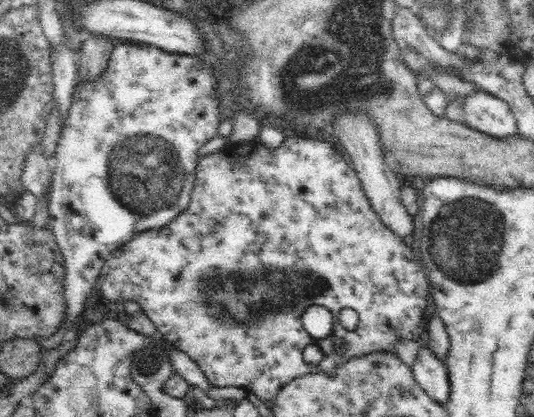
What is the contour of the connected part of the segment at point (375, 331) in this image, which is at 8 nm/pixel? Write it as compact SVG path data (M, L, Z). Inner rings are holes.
M272 126L281 128L285 134L285 142L275 149L267 148L259 135L251 138L248 143L237 143L235 146L227 146L224 150L209 154L199 159L197 178L193 190L191 204L185 212L173 219L165 228L155 228L141 232L135 239L117 247L111 256L104 262L101 272L97 276L97 290L101 296L111 303L129 300L137 302L144 314L153 321L158 328L159 336L167 342L172 342L179 350L182 350L197 363L209 386L219 388L247 388L259 399L273 401L282 386L290 380L299 378L309 372L325 371L330 374L336 371L339 365L345 364L350 358L361 356L363 353L375 350L392 350L393 340L397 336L415 340L423 340L421 327L418 325L424 316L430 295L430 284L427 271L423 262L417 258L415 250L407 246L399 233L391 229L379 216L379 213L369 201L367 191L357 173L357 169L350 159L335 141L319 140L319 138L307 138L299 132L295 132L291 126ZM309 306L325 306L331 310L334 317L333 332L324 339L313 338L304 324L301 322L305 310ZM344 308L357 311L359 322L353 331L345 329L339 321L339 315ZM309 344L317 344L324 357L318 365L310 365L303 359L303 350ZM337 344L345 344L343 352L337 352Z

